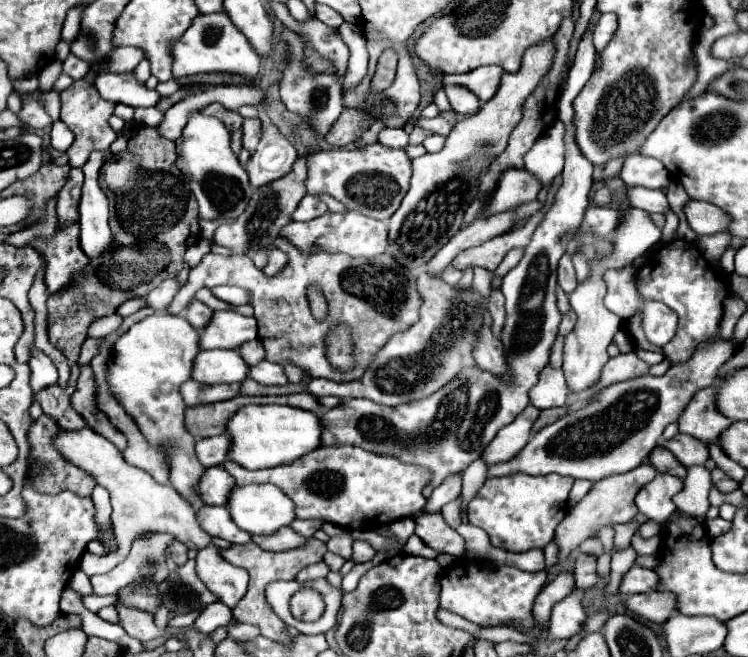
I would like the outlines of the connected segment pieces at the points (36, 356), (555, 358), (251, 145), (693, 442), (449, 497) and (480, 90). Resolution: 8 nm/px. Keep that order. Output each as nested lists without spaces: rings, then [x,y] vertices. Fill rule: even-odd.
[[[32,346],[32,360],[28,360],[28,366],[32,370],[32,376],[30,376],[30,382],[32,382],[32,390],[40,390],[44,386],[52,386],[56,380],[58,380],[58,372],[56,372],[56,366],[52,364],[52,360],[42,352],[38,350],[36,346]]]
[[[558,334],[558,336],[556,336],[556,342],[554,342],[554,346],[552,346],[552,358],[550,358],[550,362],[548,362],[548,364],[552,364],[552,366],[556,366],[556,368],[562,366],[562,344],[564,344],[564,338],[560,338],[560,334]]]
[[[254,118],[254,120],[244,120],[242,124],[242,146],[248,150],[248,152],[254,152],[258,142],[260,142],[260,120]]]
[[[676,434],[672,440],[662,442],[662,446],[668,448],[684,468],[700,466],[710,458],[708,446],[686,434]]]
[[[450,474],[440,486],[434,488],[424,510],[426,512],[440,512],[440,508],[444,504],[452,502],[460,494],[460,490],[462,490],[462,474]]]
[[[480,66],[468,74],[450,74],[450,76],[446,74],[442,78],[442,84],[444,86],[450,86],[450,84],[462,86],[462,88],[470,90],[472,94],[476,94],[480,102],[486,102],[494,96],[502,72],[504,70],[500,66]]]

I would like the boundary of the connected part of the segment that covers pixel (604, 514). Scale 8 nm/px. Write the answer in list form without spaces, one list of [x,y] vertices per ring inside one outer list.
[[[640,464],[636,470],[624,472],[624,474],[614,474],[612,478],[602,478],[600,482],[596,482],[592,486],[592,490],[576,504],[572,506],[564,520],[558,524],[556,528],[556,542],[560,546],[560,560],[558,564],[562,566],[562,562],[568,558],[568,554],[572,554],[580,542],[584,542],[586,538],[590,538],[598,528],[602,526],[610,526],[610,524],[624,524],[630,522],[638,510],[634,504],[634,496],[638,494],[638,490],[648,484],[652,478],[656,478],[656,468],[650,464]]]

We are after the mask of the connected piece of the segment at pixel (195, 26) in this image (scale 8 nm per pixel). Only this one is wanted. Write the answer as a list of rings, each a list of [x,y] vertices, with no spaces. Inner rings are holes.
[[[226,12],[198,14],[192,20],[192,26],[182,34],[182,38],[176,38],[172,42],[170,52],[174,58],[172,62],[174,78],[200,72],[234,72],[242,76],[256,76],[260,66],[258,52],[254,52],[248,38],[240,30],[236,30]]]

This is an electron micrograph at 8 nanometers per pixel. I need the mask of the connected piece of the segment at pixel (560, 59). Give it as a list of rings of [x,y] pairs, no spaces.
[[[568,16],[568,18],[564,18],[560,22],[558,32],[552,36],[552,38],[556,38],[556,62],[552,64],[552,70],[548,70],[548,74],[542,78],[540,86],[536,86],[536,90],[524,100],[520,124],[512,130],[506,150],[496,158],[496,162],[492,162],[492,166],[490,166],[490,170],[486,174],[502,174],[504,170],[510,170],[510,168],[524,168],[524,156],[526,156],[526,152],[532,148],[532,144],[536,142],[536,138],[540,138],[546,132],[546,128],[556,120],[558,84],[560,84],[560,78],[562,78],[562,74],[566,72],[566,66],[568,66],[566,52],[568,52],[568,42],[572,38],[572,32],[574,32],[574,20]]]

